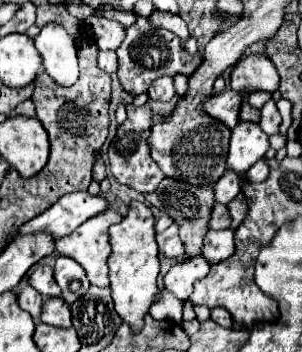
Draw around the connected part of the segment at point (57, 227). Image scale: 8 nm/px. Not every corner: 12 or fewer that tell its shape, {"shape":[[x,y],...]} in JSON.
{"shape":[[89,192],[65,194],[25,222],[17,236],[69,236],[103,212],[107,200]]}

